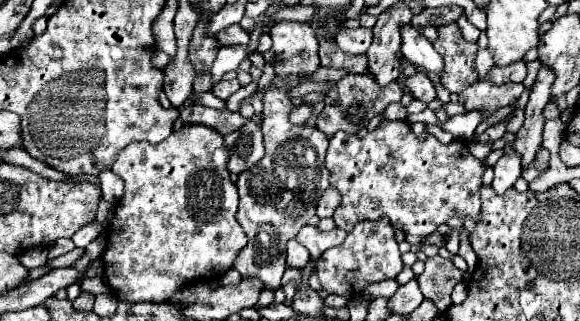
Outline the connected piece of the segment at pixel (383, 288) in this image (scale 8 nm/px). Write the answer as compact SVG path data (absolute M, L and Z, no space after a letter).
M388 279L388 281L380 281L380 283L374 283L366 289L366 293L370 297L390 297L396 293L396 289L400 287L400 283L396 279Z

